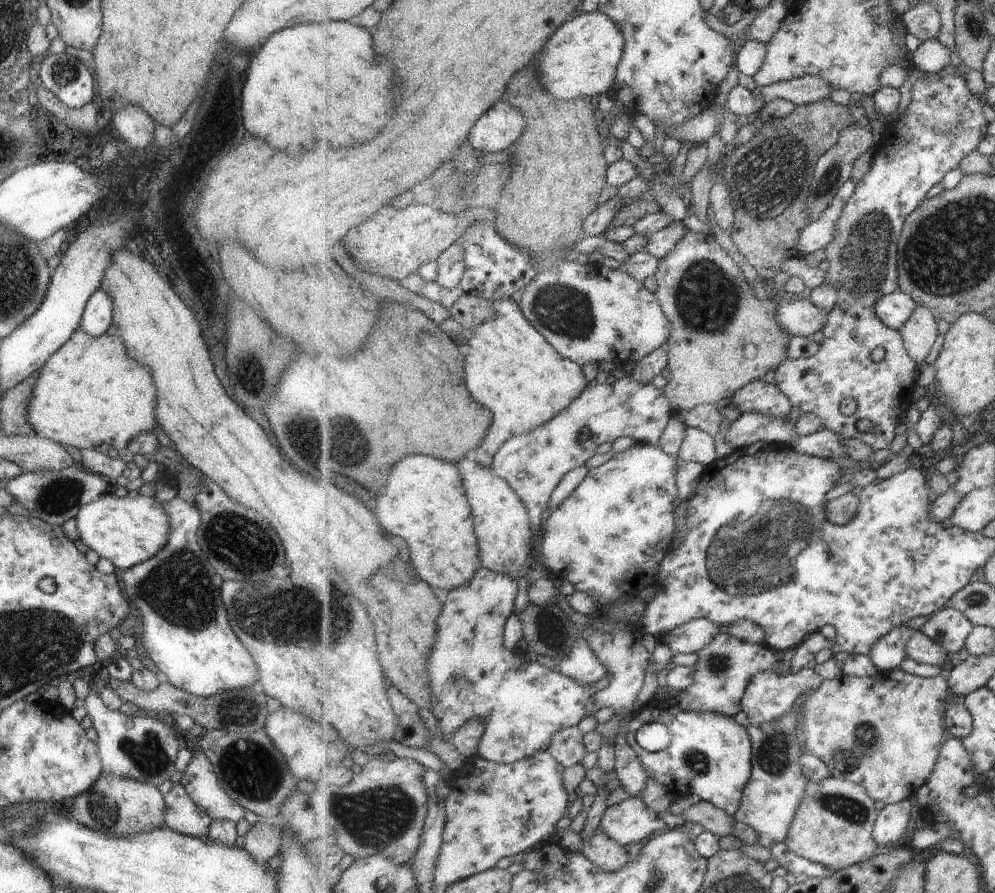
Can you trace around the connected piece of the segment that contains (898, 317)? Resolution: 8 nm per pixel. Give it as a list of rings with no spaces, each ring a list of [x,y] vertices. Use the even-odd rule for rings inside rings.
[[[899,290],[895,294],[883,296],[877,302],[875,310],[886,326],[901,331],[903,326],[906,326],[907,322],[911,320],[911,316],[915,314],[917,306],[919,304],[915,302],[913,296]]]

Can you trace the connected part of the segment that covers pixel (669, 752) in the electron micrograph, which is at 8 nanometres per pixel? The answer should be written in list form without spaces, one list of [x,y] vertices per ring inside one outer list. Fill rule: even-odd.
[[[654,700],[649,706],[634,713],[629,724],[626,740],[639,756],[643,767],[647,768],[653,774],[653,778],[657,778],[671,792],[696,793],[702,801],[711,802],[719,810],[733,816],[739,810],[739,806],[742,805],[744,791],[752,778],[754,748],[752,747],[751,734],[748,728],[739,726],[732,717],[721,716],[721,714],[715,714],[715,712],[689,712],[689,710],[679,708],[676,702]],[[653,722],[665,724],[671,730],[673,742],[667,750],[651,753],[639,745],[637,732],[643,726]]]

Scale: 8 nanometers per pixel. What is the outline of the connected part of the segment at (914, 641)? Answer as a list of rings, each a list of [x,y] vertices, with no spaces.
[[[919,629],[915,630],[913,638],[909,638],[907,642],[907,657],[925,665],[942,666],[945,671],[948,670],[950,657],[945,654],[943,646],[927,638]]]

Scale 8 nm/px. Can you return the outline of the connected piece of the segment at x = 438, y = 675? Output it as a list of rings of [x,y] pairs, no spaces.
[[[482,567],[477,570],[477,574],[475,574],[475,577],[469,584],[442,594],[443,613],[439,616],[439,621],[437,622],[439,632],[437,632],[437,640],[435,640],[435,646],[433,646],[433,652],[431,652],[431,656],[429,656],[429,664],[427,664],[429,682],[431,682],[431,686],[427,686],[427,688],[431,688],[431,694],[433,694],[433,700],[431,700],[431,702],[433,702],[433,708],[431,708],[431,712],[435,720],[437,720],[439,735],[445,738],[451,737],[451,732],[456,733],[466,725],[467,722],[471,722],[471,720],[483,720],[481,756],[487,758],[487,760],[495,760],[497,763],[515,763],[523,758],[530,758],[543,750],[547,750],[551,747],[555,734],[559,734],[559,732],[565,730],[565,728],[578,727],[587,716],[593,716],[593,714],[598,711],[592,696],[587,696],[584,686],[575,682],[573,678],[569,678],[557,670],[550,670],[539,664],[539,662],[529,662],[528,659],[525,660],[525,658],[521,658],[519,654],[515,654],[515,650],[507,649],[503,646],[505,624],[507,624],[507,618],[513,614],[515,609],[515,598],[517,598],[517,590],[519,590],[519,588],[517,588],[517,586],[519,586],[517,581],[515,578],[510,578],[507,574],[498,574],[497,572],[492,572]]]

